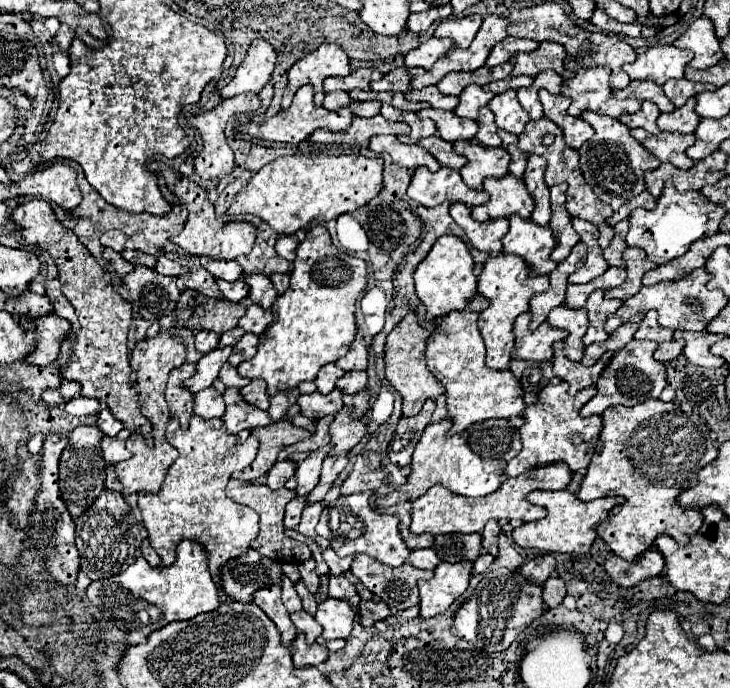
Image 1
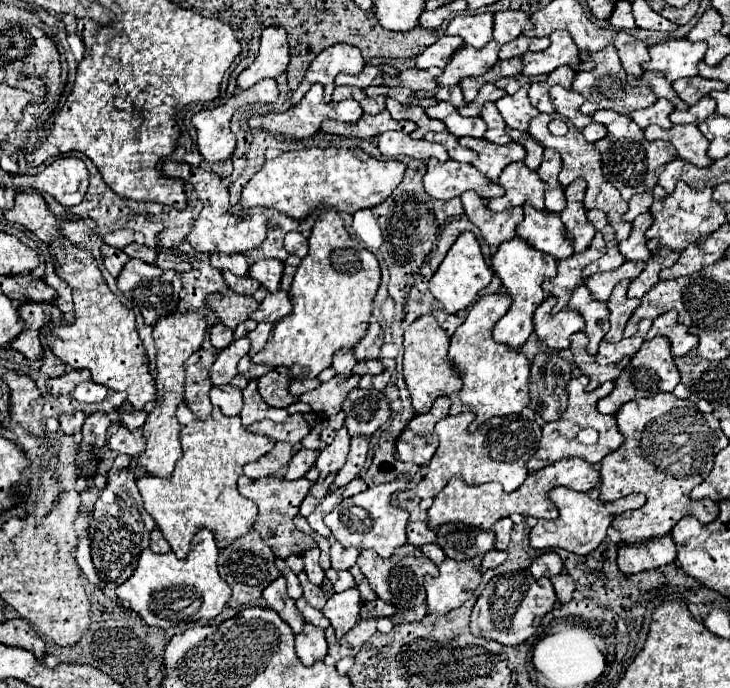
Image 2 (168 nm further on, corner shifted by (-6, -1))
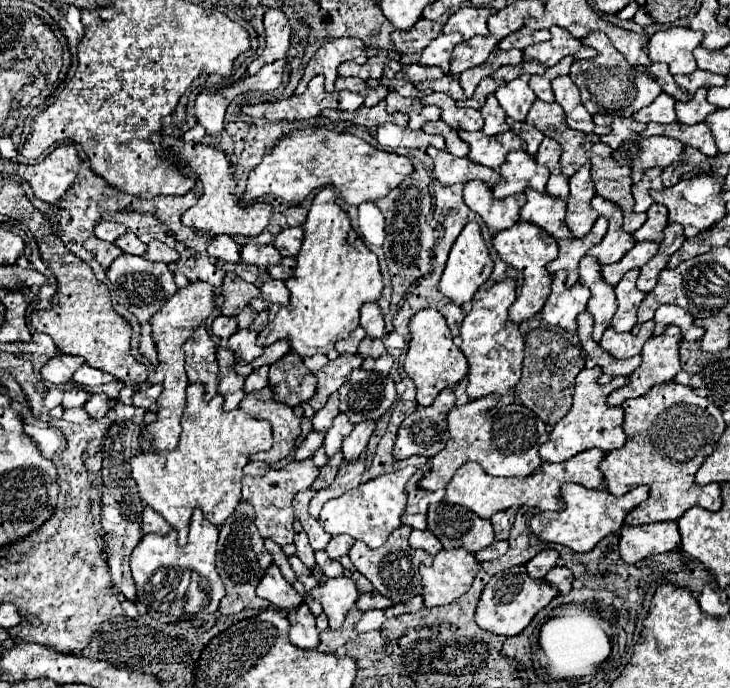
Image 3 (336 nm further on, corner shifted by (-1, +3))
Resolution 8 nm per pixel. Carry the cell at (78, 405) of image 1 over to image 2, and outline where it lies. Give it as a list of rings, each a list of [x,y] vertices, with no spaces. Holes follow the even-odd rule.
[[[91,380],[79,384],[75,390],[73,390],[73,398],[81,404],[97,404],[97,402],[103,402],[105,396],[107,396],[109,388],[101,386],[101,384],[95,384]]]

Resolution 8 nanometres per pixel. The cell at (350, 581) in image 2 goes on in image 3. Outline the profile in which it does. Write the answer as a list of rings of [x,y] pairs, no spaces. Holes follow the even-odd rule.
[[[318,550],[318,552],[316,552],[316,564],[322,568],[322,572],[324,572],[328,578],[336,578],[336,576],[340,576],[340,574],[344,572],[342,564],[340,564],[338,560],[330,560],[324,550]]]

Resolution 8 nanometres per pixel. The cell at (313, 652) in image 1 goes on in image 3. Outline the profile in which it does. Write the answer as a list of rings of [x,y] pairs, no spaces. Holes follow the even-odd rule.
[[[306,604],[298,606],[296,612],[290,612],[288,620],[290,620],[290,642],[294,646],[306,648],[306,650],[318,646],[320,638],[318,638],[316,620]]]

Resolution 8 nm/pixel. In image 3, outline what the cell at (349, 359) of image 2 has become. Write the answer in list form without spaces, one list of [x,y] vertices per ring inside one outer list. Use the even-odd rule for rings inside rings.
[[[358,326],[356,330],[352,330],[352,334],[348,336],[348,338],[344,338],[344,340],[340,340],[340,342],[336,342],[336,350],[340,352],[340,354],[344,354],[344,352],[350,352],[350,354],[356,354],[356,350],[358,350],[358,344],[360,344],[360,340],[366,336],[366,332],[362,330],[362,326]]]

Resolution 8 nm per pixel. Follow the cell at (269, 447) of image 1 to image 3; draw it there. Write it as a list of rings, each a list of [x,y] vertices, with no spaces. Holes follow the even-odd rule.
[[[266,386],[266,390],[258,390],[254,394],[246,394],[240,402],[242,410],[248,410],[254,418],[264,418],[272,424],[274,430],[274,446],[266,452],[258,452],[250,456],[250,460],[262,460],[266,464],[276,464],[290,456],[296,448],[296,440],[300,436],[300,420],[302,420],[302,408],[286,406],[284,402],[274,400],[272,386]]]

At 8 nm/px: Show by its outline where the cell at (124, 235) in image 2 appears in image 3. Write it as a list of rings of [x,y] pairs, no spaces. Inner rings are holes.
[[[98,222],[94,226],[94,236],[106,242],[114,242],[116,238],[120,238],[126,232],[126,226],[114,224],[114,222]]]

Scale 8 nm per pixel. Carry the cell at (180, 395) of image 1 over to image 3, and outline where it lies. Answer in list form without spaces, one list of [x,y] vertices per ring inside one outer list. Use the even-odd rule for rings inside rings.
[[[198,326],[198,330],[194,330],[194,334],[186,340],[184,354],[188,380],[192,384],[202,382],[206,386],[206,400],[212,400],[218,394],[218,362],[216,344],[204,326]]]

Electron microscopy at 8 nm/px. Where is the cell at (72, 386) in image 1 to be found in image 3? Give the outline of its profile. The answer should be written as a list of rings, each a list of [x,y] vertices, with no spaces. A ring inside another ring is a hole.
[[[68,354],[54,356],[42,366],[42,378],[52,384],[66,384],[72,380],[72,374],[82,364],[84,364],[84,358],[80,356],[68,356]]]

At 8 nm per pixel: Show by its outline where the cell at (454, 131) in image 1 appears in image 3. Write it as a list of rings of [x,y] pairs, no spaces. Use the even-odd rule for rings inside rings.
[[[432,92],[430,96],[422,98],[422,104],[424,106],[430,106],[430,104],[440,106],[442,108],[442,120],[448,126],[452,126],[454,130],[482,130],[482,126],[484,126],[480,110],[460,108],[460,106],[456,106],[456,102],[448,94]]]

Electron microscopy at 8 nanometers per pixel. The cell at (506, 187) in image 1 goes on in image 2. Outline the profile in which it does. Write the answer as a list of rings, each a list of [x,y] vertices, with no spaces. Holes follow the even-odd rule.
[[[513,162],[499,176],[499,186],[503,186],[505,196],[489,200],[487,208],[491,212],[503,212],[513,206],[535,206],[535,210],[543,210],[543,194],[547,184],[539,180],[537,172],[531,172],[523,162]]]

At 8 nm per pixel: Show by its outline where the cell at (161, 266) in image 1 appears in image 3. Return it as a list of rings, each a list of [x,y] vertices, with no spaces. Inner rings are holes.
[[[152,240],[152,242],[148,242],[146,258],[152,260],[152,262],[164,262],[164,264],[170,264],[170,262],[178,262],[180,254],[178,254],[174,248],[166,246],[164,242],[160,242],[160,240]]]

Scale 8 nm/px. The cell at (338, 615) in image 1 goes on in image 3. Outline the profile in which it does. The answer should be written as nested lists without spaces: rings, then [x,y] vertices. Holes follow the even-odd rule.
[[[346,576],[326,580],[324,584],[316,586],[310,594],[316,600],[320,600],[324,614],[330,620],[330,628],[334,628],[334,630],[342,626],[348,610],[354,606],[354,602],[358,598],[356,584]]]

